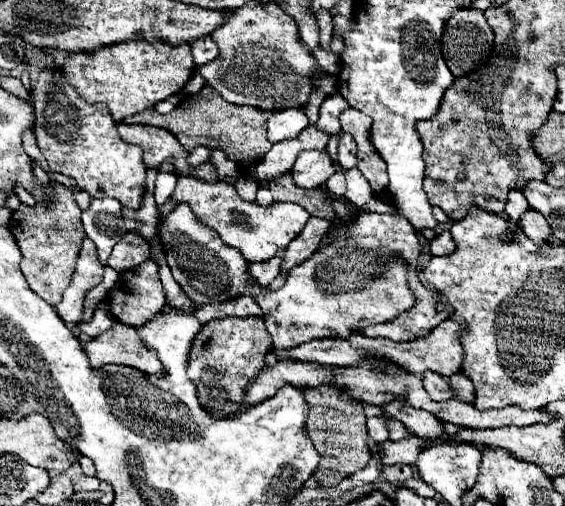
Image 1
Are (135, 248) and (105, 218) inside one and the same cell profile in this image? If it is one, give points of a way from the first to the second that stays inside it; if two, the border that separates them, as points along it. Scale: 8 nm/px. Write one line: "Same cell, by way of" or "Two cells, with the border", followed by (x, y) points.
Two cells, with the border (106, 265), (109, 256), (111, 255), (113, 248), (115, 247), (115, 244), (124, 239)

